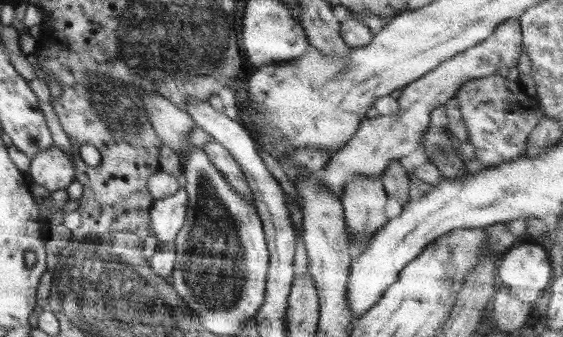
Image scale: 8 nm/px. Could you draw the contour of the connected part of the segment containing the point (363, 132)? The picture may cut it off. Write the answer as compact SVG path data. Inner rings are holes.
M509 18L498 25L486 38L467 48L464 52L441 62L434 70L407 84L398 99L400 110L391 115L365 118L351 139L335 153L327 165L317 172L321 181L335 197L343 195L344 187L354 175L380 178L382 172L391 161L405 160L416 149L422 149L421 140L431 125L430 113L443 108L450 99L455 98L458 90L466 81L484 78L496 74L506 74L507 70L516 66L523 50L521 23L519 18Z

